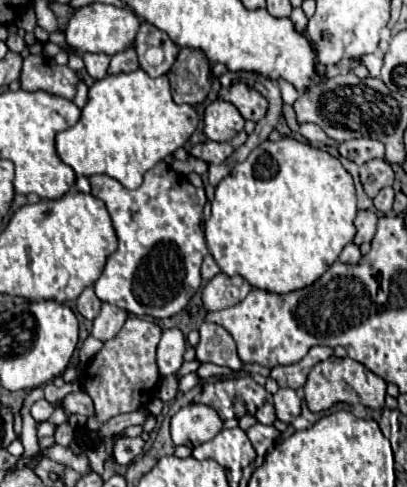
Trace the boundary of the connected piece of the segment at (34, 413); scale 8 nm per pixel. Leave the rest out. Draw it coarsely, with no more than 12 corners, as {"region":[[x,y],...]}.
{"region":[[45,399],[31,405],[35,421],[47,421],[55,405]]}

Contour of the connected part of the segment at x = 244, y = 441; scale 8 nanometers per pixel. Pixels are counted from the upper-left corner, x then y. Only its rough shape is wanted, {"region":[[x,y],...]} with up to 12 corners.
{"region":[[241,427],[223,429],[193,449],[227,471],[243,469],[255,449]]}

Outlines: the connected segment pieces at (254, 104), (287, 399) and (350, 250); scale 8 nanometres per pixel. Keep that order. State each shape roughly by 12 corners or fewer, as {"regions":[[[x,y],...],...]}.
{"regions":[[[233,83],[231,101],[249,121],[267,113],[265,97],[245,83]],[[293,389],[273,395],[277,419],[291,423],[301,415],[301,399]],[[355,243],[341,251],[339,261],[349,265],[359,263],[361,251]]]}

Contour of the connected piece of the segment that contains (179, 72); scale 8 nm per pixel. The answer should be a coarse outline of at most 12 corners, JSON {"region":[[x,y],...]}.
{"region":[[181,49],[169,77],[177,103],[197,105],[211,89],[211,61]]}

